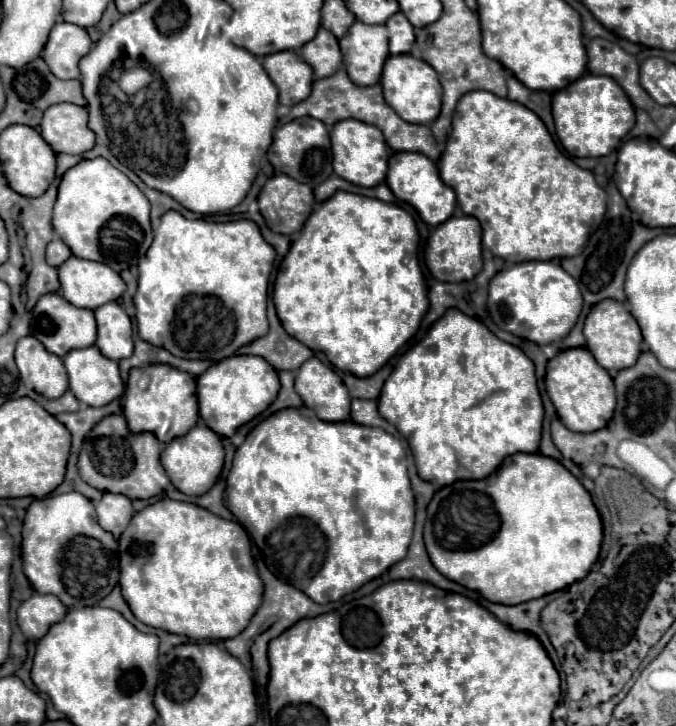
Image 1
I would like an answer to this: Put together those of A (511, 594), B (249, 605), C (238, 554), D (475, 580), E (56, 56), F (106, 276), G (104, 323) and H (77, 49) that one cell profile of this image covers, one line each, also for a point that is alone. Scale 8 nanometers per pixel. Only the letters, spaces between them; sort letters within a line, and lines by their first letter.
A D
B C
E H
F
G

